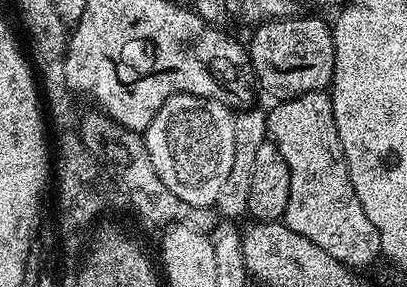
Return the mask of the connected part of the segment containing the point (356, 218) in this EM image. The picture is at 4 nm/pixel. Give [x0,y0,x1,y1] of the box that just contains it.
[266,91,382,270]

